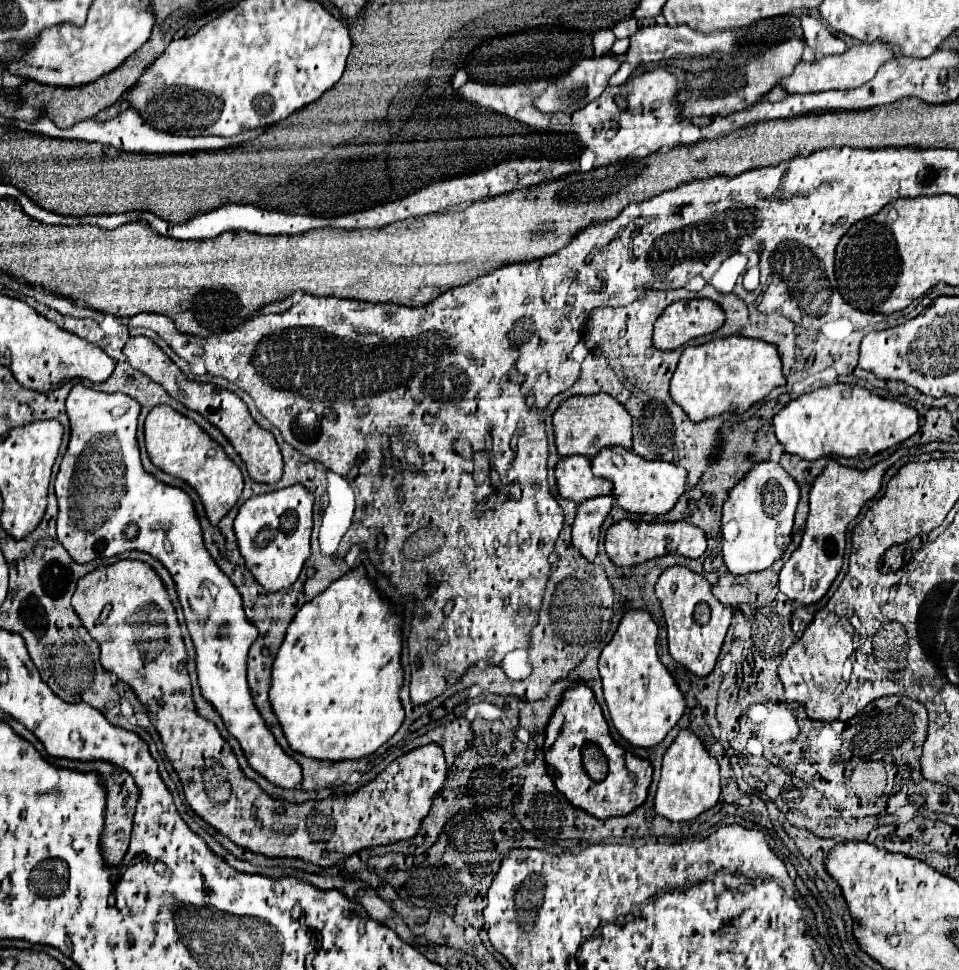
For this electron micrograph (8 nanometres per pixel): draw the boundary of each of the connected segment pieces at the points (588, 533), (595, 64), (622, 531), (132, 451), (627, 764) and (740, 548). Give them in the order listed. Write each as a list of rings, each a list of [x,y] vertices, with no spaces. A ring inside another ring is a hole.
[[[597,496],[581,502],[577,506],[577,514],[573,520],[573,536],[571,544],[585,556],[589,562],[597,556],[597,542],[599,542],[599,530],[613,506],[611,496]]]
[[[613,54],[601,56],[601,58],[581,60],[575,68],[571,68],[569,74],[565,74],[557,82],[549,84],[549,88],[541,96],[535,98],[535,106],[541,112],[569,112],[571,114],[573,110],[579,110],[587,102],[597,100],[601,96],[601,92],[607,88],[609,78],[619,70],[619,66],[621,66],[621,60],[617,56],[613,56]]]
[[[621,520],[609,526],[605,534],[605,550],[607,556],[617,566],[635,566],[641,562],[647,562],[651,558],[659,558],[665,554],[679,554],[687,558],[699,558],[707,548],[705,532],[697,526],[691,526],[687,522],[669,522],[669,524],[647,524],[647,522],[633,522],[633,520]]]
[[[75,384],[67,396],[67,414],[71,420],[71,438],[69,448],[61,460],[59,474],[55,478],[55,494],[59,502],[57,514],[57,538],[69,552],[69,556],[83,564],[95,558],[111,558],[127,550],[147,552],[157,558],[173,576],[179,600],[185,612],[185,622],[189,634],[193,638],[197,650],[197,676],[201,684],[203,696],[217,708],[227,730],[235,736],[249,760],[249,766],[257,770],[271,784],[281,788],[297,788],[301,782],[301,766],[287,756],[281,746],[275,742],[269,732],[261,712],[255,706],[249,682],[247,682],[247,656],[249,648],[257,640],[257,626],[245,616],[243,600],[239,590],[229,582],[229,578],[221,572],[221,568],[213,562],[209,550],[203,544],[203,530],[199,524],[199,516],[195,512],[193,500],[181,488],[159,482],[153,474],[149,474],[139,458],[139,442],[137,442],[137,418],[141,412],[141,404],[129,394],[121,392],[99,392],[85,388],[83,384]],[[209,580],[217,586],[217,592],[211,594],[203,582]]]
[[[573,682],[565,692],[561,702],[557,704],[551,720],[545,728],[545,762],[547,770],[557,786],[557,790],[577,808],[593,814],[595,818],[611,818],[625,816],[641,806],[647,798],[647,788],[651,784],[653,768],[647,760],[625,756],[625,750],[611,738],[603,712],[593,696],[593,690],[583,682]],[[585,742],[595,742],[603,750],[609,762],[609,774],[603,782],[593,782],[581,764],[581,746]],[[629,772],[637,774],[637,782],[629,780]]]
[[[761,460],[735,484],[723,504],[723,560],[731,574],[751,574],[769,568],[791,542],[793,516],[799,502],[797,482],[779,462]]]

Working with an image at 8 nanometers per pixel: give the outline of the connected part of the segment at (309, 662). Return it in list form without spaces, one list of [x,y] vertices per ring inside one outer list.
[[[363,564],[335,580],[309,604],[303,604],[289,624],[281,652],[277,652],[273,662],[273,682],[269,690],[271,706],[293,750],[329,762],[359,760],[373,754],[399,730],[405,720],[405,710],[399,702],[399,690],[403,686],[401,624],[403,608],[393,606],[379,592]]]

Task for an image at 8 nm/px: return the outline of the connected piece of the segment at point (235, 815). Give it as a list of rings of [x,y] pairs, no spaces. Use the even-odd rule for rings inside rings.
[[[119,560],[111,566],[95,568],[93,572],[85,574],[75,588],[73,594],[73,610],[79,614],[81,622],[91,630],[93,638],[101,646],[101,664],[105,670],[113,672],[129,684],[137,698],[149,708],[151,722],[157,728],[163,746],[165,756],[173,764],[175,772],[179,774],[183,782],[185,800],[189,806],[213,828],[217,828],[221,834],[231,838],[235,844],[249,848],[253,852],[265,854],[265,856],[289,856],[289,858],[301,858],[319,866],[329,866],[327,852],[339,852],[343,856],[351,856],[353,852],[381,846],[381,844],[393,844],[397,840],[413,838],[417,834],[417,828],[421,820],[427,816],[431,808],[433,796],[443,788],[447,764],[443,758],[443,748],[439,744],[425,744],[421,748],[415,748],[397,760],[393,760],[379,776],[375,776],[371,782],[361,786],[359,790],[351,794],[333,794],[325,800],[307,800],[303,804],[291,804],[283,800],[271,798],[267,792],[259,788],[257,782],[249,780],[239,764],[233,748],[229,742],[219,734],[217,726],[203,718],[195,710],[193,694],[191,694],[191,682],[187,672],[177,672],[179,662],[185,660],[187,650],[183,644],[183,636],[179,630],[179,622],[175,616],[175,608],[169,600],[167,588],[163,580],[157,576],[157,572],[137,560]]]

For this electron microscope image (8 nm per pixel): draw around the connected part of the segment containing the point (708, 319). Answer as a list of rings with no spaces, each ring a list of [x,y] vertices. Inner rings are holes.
[[[707,298],[679,300],[657,318],[653,344],[661,350],[675,350],[693,338],[719,330],[723,322],[725,312],[717,302]]]

